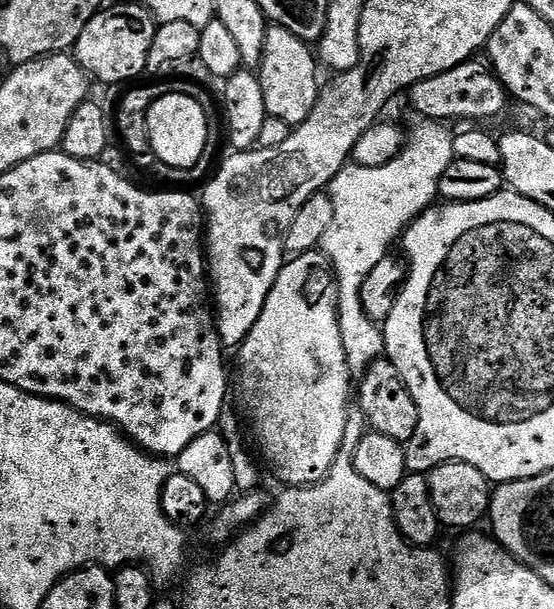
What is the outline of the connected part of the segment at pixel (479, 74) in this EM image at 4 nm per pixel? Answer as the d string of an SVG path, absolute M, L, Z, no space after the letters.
M478 61L461 63L436 77L428 77L408 92L414 111L422 119L450 121L446 119L494 119L506 107L508 92L493 70L484 68Z

